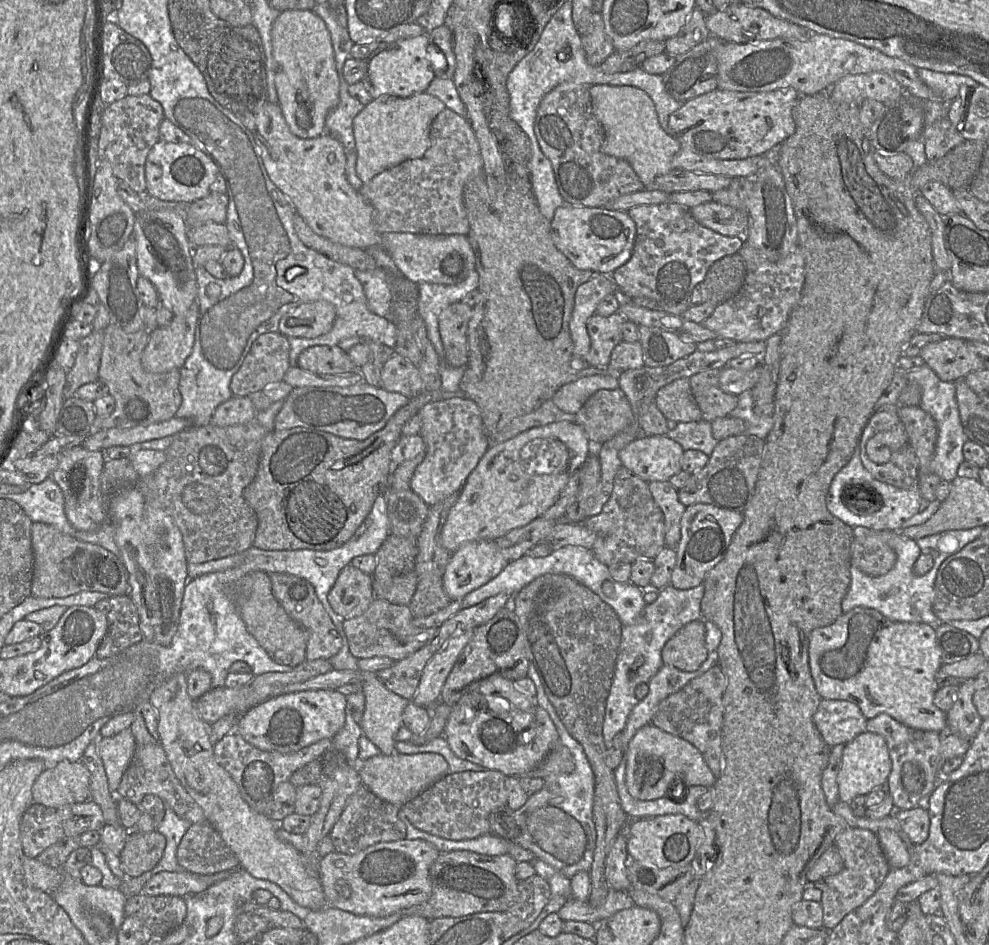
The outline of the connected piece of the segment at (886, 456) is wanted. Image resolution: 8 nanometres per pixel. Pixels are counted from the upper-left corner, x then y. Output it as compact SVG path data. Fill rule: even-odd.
M899 421L886 432L872 437L866 446L868 458L876 464L886 464L891 461L893 454L903 446L910 446L904 424Z

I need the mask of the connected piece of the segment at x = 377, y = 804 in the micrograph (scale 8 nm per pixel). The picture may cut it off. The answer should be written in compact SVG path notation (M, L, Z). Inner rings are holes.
M361 785L348 799L339 819L330 832L333 851L351 855L377 843L405 839L406 826L397 817L400 808L400 806L380 799L364 785Z

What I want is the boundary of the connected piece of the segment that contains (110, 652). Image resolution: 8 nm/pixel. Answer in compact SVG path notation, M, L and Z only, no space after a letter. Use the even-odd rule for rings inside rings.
M128 595L108 597L96 603L94 608L107 619L107 632L95 657L115 656L144 639L137 609Z

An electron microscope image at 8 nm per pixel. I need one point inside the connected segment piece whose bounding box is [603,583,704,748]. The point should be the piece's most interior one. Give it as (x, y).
(639, 658)

